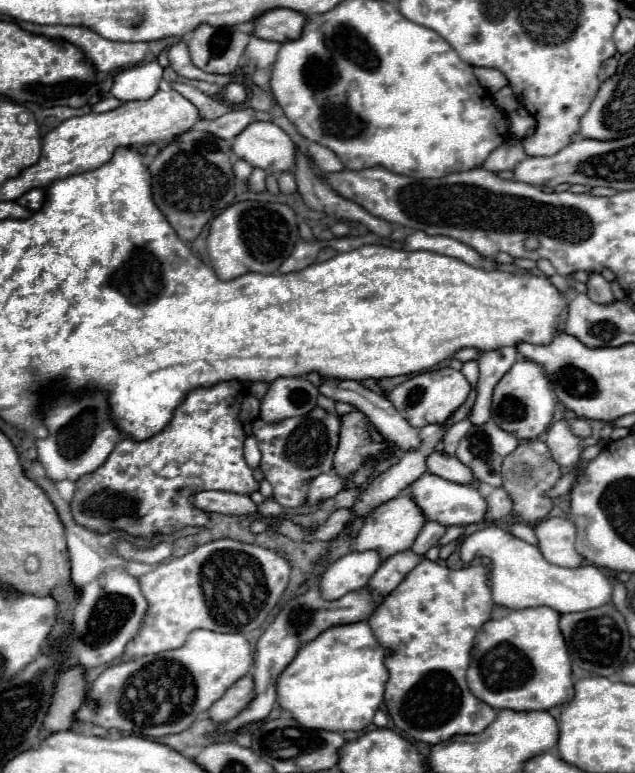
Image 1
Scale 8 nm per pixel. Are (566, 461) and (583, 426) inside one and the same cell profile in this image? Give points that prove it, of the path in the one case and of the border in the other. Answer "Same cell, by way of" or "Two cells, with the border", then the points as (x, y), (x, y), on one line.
Two cells, with the border (568, 418), (568, 425), (570, 427), (570, 430), (573, 431), (575, 435), (578, 435), (578, 438), (581, 438), (585, 441)

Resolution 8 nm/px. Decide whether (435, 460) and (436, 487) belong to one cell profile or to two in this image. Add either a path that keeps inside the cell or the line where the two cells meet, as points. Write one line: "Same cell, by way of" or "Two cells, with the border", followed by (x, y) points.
Two cells, with the border (427, 471), (450, 482), (482, 490)

